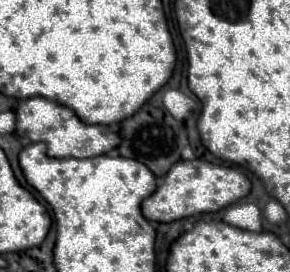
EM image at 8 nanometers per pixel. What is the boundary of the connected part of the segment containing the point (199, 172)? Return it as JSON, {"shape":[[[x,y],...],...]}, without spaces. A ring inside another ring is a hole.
{"shape":[[[200,158],[180,160],[168,170],[156,192],[142,202],[142,214],[150,222],[174,222],[204,212],[218,212],[244,198],[250,192],[250,188],[250,178],[236,166],[220,166]]]}

